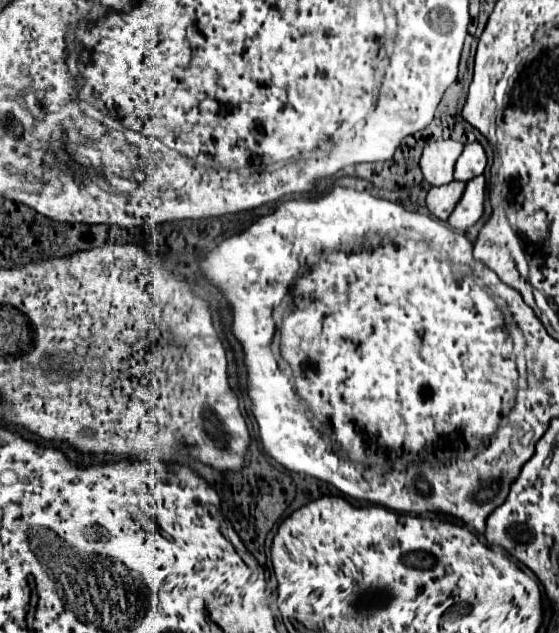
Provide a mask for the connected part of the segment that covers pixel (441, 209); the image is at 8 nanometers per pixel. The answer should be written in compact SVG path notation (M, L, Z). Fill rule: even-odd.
M452 181L448 185L432 187L426 197L426 205L428 205L430 213L436 219L446 221L450 217L450 213L454 211L454 205L458 205L458 201L462 199L464 187L466 187L464 181Z

